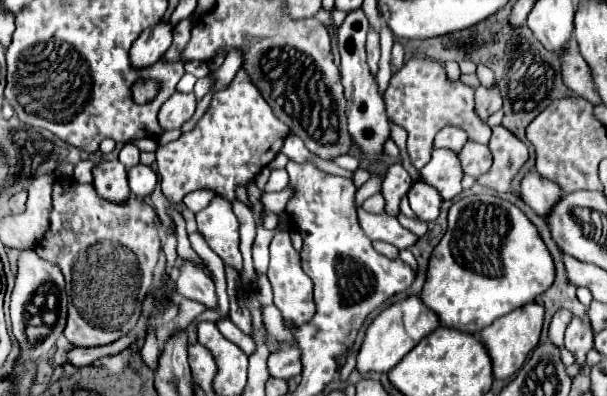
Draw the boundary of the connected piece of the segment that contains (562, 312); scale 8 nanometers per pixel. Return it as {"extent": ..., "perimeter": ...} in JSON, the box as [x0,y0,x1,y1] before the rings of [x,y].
{"extent":[548,308,572,346],"perimeter":[[[560,308],[552,320],[550,320],[550,326],[548,326],[548,338],[556,344],[556,346],[562,346],[562,338],[564,338],[564,328],[566,324],[570,322],[572,318],[572,312],[568,312],[566,308]]]}

